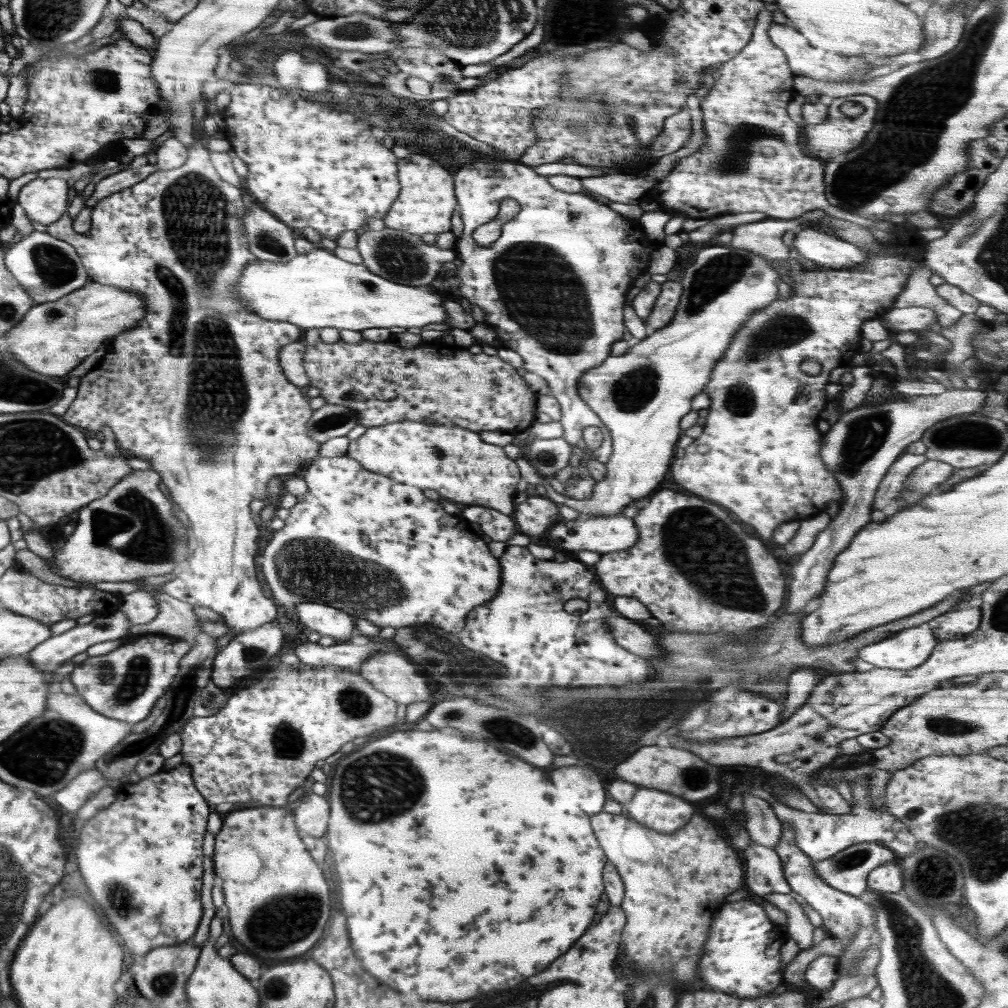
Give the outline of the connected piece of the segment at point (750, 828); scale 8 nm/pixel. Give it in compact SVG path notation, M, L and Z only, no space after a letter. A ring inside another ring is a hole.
M744 793L743 810L746 814L745 828L754 843L774 849L782 827L774 808L764 799Z

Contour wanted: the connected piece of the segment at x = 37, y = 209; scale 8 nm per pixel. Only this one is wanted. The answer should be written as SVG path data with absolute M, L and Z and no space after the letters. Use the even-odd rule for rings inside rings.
M36 177L22 187L17 204L24 209L31 221L52 224L68 208L68 184L60 178Z

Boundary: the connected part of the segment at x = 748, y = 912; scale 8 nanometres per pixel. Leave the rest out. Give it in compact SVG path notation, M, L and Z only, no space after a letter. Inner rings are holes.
M756 900L726 904L712 922L706 954L700 960L700 978L739 999L764 996L782 982L781 946L789 938L788 931L773 924Z

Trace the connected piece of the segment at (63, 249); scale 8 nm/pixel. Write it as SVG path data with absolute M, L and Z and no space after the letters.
M32 231L18 243L14 243L5 254L8 271L26 287L34 304L57 301L75 290L80 290L88 282L88 274L75 247L54 238L46 231Z

